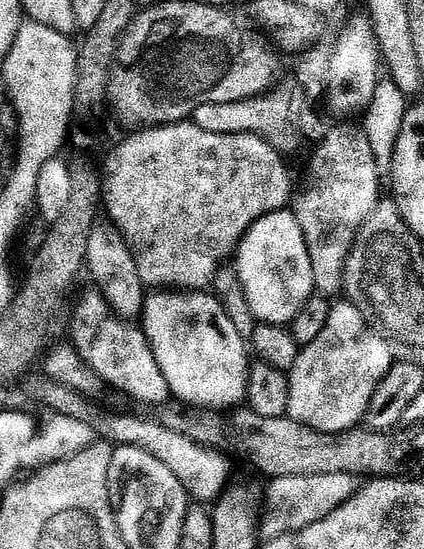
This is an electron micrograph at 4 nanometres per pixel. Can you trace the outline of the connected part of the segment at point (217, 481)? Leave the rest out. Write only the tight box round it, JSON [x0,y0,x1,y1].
[88,410,231,501]

